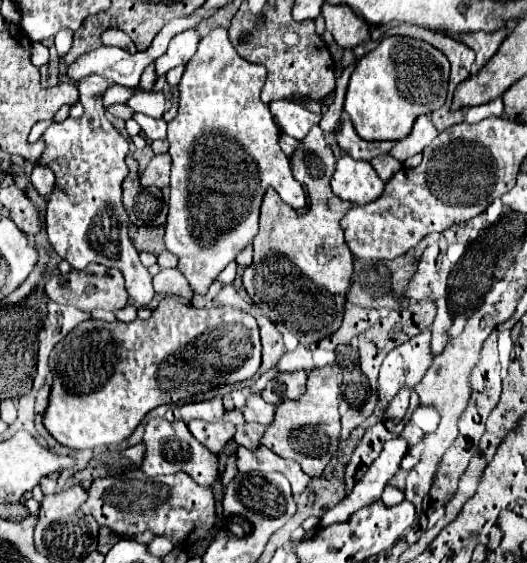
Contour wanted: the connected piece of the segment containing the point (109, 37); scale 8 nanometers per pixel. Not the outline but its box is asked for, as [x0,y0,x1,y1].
[102,30,136,52]

